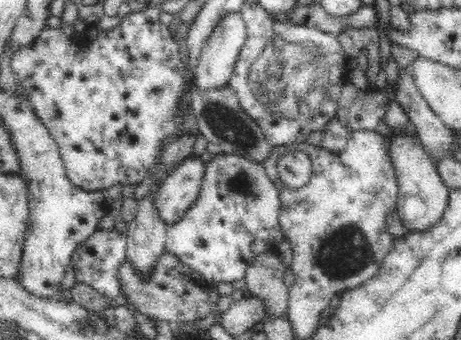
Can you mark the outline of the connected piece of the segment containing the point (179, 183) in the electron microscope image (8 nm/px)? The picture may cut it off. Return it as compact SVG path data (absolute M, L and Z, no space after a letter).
M189 156L160 182L154 206L167 226L179 222L199 197L205 170L201 158Z

